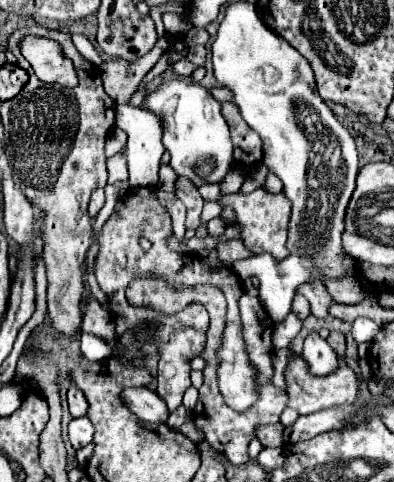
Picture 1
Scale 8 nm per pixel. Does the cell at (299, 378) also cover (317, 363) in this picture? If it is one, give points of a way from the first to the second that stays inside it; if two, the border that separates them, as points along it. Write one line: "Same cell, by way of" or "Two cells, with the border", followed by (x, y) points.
Two cells, with the border (301, 355), (306, 361), (308, 372), (312, 373), (312, 376), (315, 377), (329, 376), (342, 364)

